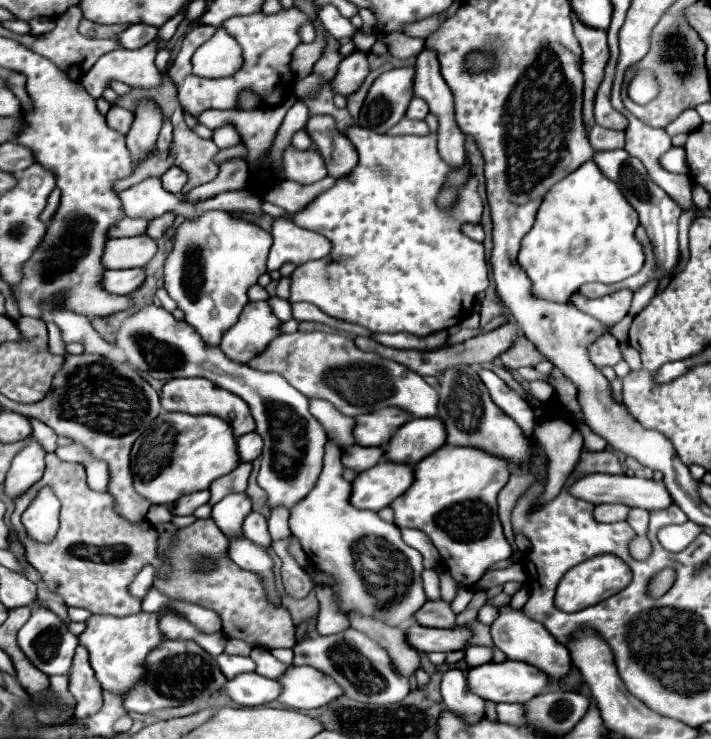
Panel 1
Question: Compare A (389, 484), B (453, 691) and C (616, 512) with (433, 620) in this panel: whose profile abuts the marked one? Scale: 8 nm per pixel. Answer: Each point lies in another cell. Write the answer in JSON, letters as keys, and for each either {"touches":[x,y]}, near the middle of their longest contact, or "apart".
{"A":"apart","B":"apart","C":"apart"}

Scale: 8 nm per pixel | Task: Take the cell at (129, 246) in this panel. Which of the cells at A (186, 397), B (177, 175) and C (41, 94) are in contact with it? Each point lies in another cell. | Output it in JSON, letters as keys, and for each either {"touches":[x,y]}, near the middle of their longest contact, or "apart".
{"A":"apart","B":"apart","C":{"touches":[101,255]}}

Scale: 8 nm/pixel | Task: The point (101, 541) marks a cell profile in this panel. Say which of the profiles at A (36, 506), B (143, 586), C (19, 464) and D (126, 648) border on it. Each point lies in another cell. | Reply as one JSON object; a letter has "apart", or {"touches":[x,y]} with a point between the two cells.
{"A":{"touches":[59,516]},"B":{"touches":[133,580]},"C":{"touches":[36,481]},"D":{"touches":[116,615]}}

